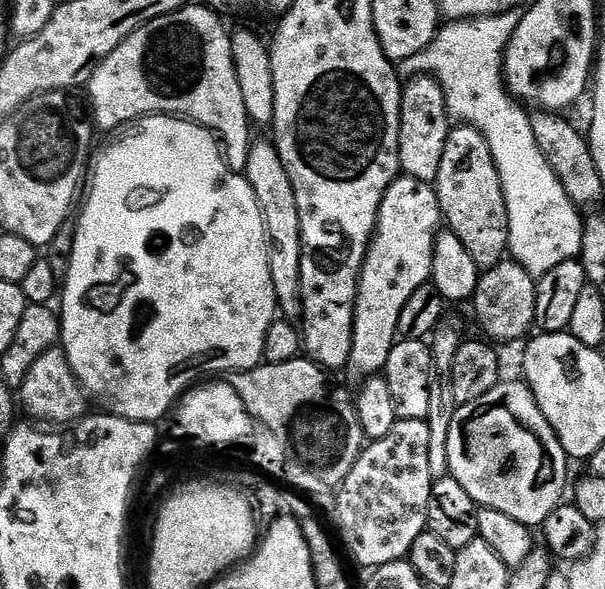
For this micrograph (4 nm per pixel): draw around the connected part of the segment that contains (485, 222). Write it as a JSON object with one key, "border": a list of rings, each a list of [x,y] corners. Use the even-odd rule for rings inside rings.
{"border":[[[451,127],[444,146],[444,159],[440,161],[436,191],[445,227],[460,240],[478,269],[491,268],[507,259],[510,246],[508,206],[492,150],[476,129]]]}

